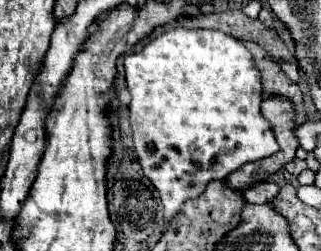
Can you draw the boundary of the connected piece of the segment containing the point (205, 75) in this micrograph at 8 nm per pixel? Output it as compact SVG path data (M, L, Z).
M174 27L168 29L166 33L158 35L156 39L152 39L140 53L132 53L124 59L124 67L126 67L126 85L128 91L132 95L132 101L128 105L130 111L130 125L132 125L132 139L134 139L134 151L138 155L138 163L144 171L144 175L152 181L152 185L156 187L156 191L160 193L162 205L164 205L164 229L170 229L174 217L180 211L180 205L184 201L188 201L190 197L198 197L202 193L202 189L206 187L208 181L214 179L226 179L228 173L240 169L246 163L270 157L278 151L278 143L274 139L272 127L270 123L262 117L260 113L260 103L262 103L262 85L260 85L260 73L254 67L252 55L248 53L248 49L242 45L242 41L226 35L226 33L218 33L218 31L208 31L208 29L184 29L184 27Z

